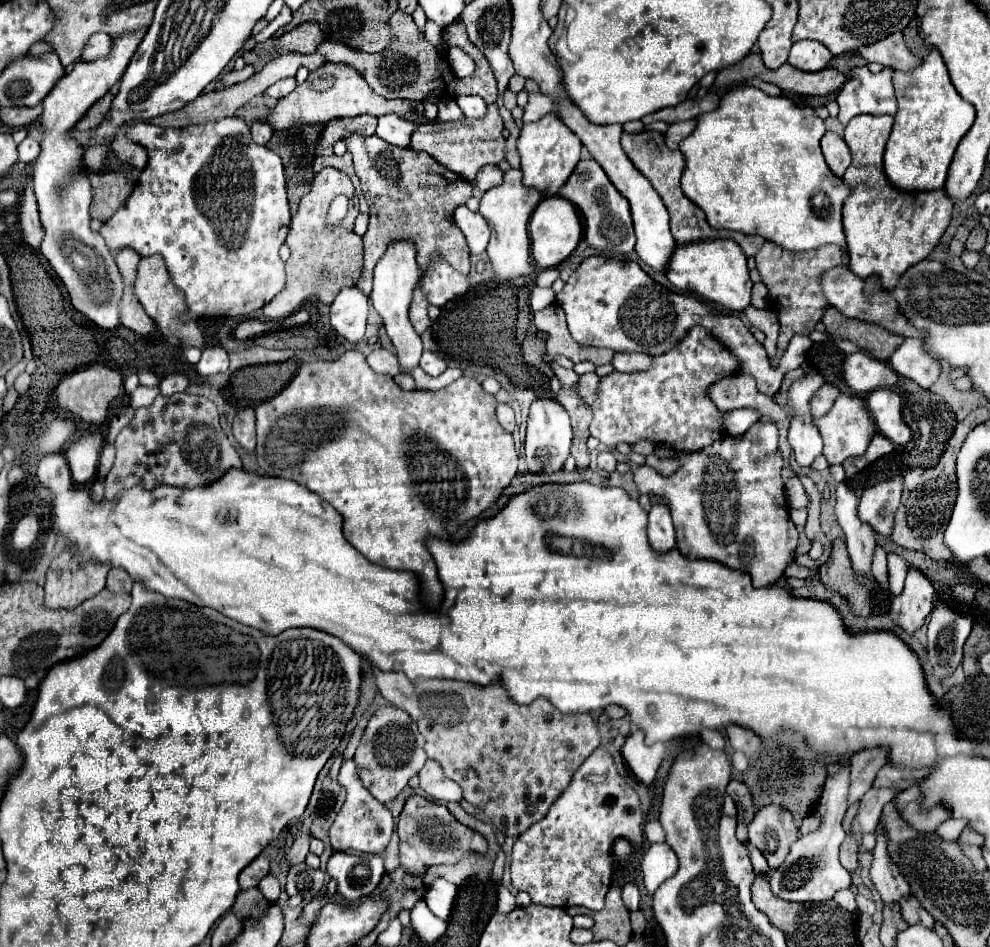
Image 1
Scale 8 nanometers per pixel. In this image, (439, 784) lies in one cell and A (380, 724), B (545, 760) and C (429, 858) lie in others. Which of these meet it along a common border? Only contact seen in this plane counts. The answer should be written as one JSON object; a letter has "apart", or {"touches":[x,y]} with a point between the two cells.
{"A":{"touches":[423,765]},"B":{"touches":[444,773]},"C":{"touches":[435,800]}}

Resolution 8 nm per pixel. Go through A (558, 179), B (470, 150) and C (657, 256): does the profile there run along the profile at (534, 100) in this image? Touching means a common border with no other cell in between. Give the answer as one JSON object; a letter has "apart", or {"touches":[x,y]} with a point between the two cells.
{"A":{"touches":[542,117]},"B":"apart","C":{"touches":[558,106]}}

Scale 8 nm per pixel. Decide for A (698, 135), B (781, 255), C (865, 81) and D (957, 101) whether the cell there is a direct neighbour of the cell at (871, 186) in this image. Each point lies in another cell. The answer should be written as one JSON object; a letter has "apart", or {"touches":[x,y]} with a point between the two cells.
{"A":{"touches":[841,212]},"B":{"touches":[848,256]},"C":{"touches":[870,114]},"D":{"touches":[903,190]}}

